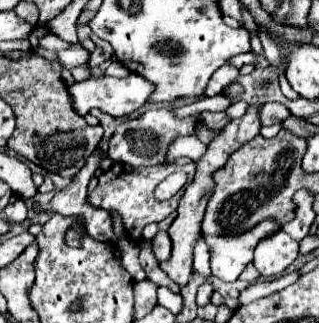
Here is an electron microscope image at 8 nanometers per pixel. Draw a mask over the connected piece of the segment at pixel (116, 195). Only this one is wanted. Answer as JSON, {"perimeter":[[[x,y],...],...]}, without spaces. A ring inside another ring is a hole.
{"perimeter":[[[113,164],[107,172],[103,172],[99,176],[99,184],[95,190],[91,190],[87,194],[87,204],[93,206],[93,208],[101,208],[101,210],[107,210],[107,212],[117,212],[123,220],[123,230],[125,230],[125,236],[133,242],[133,244],[141,244],[141,232],[147,224],[151,222],[161,222],[165,220],[171,212],[177,210],[179,206],[179,200],[183,196],[183,190],[177,192],[171,200],[165,200],[165,202],[157,202],[155,196],[153,196],[153,190],[155,186],[162,182],[166,177],[175,172],[175,170],[183,170],[189,174],[189,178],[193,178],[195,174],[195,164],[187,164],[187,166],[175,166],[175,164],[169,164],[169,166],[153,166],[153,168],[133,168],[133,166],[125,166],[125,164]]]}

